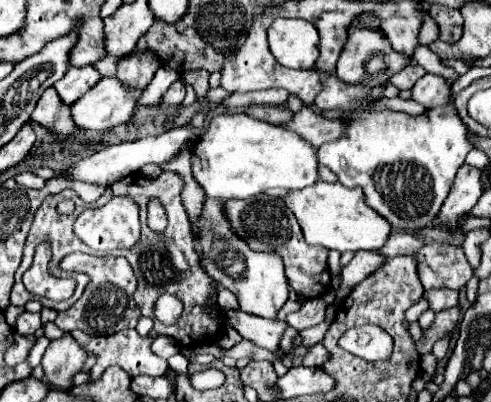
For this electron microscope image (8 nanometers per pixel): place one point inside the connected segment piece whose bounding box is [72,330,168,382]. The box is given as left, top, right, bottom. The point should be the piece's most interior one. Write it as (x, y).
(127, 349)

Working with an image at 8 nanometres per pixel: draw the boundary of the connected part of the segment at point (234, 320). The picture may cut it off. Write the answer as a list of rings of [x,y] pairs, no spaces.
[[[228,310],[226,312],[226,322],[228,326],[236,328],[240,332],[240,336],[244,336],[246,340],[254,342],[260,348],[266,348],[270,352],[274,352],[286,332],[286,328],[290,324],[282,322],[282,320],[266,320],[262,316],[252,316],[246,312],[234,312]]]

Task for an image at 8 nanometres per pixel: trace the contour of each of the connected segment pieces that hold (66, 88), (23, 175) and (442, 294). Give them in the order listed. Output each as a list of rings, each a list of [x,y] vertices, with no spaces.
[[[70,66],[68,72],[64,74],[64,78],[54,84],[54,88],[56,88],[58,96],[62,98],[62,102],[74,104],[80,96],[84,96],[88,90],[92,90],[100,78],[102,76],[94,66],[84,66],[84,68]]]
[[[20,172],[20,174],[16,176],[16,182],[22,184],[22,186],[28,186],[28,188],[34,188],[34,190],[44,188],[44,184],[46,184],[46,180],[40,178],[40,176],[34,174],[34,172]]]
[[[432,290],[432,292],[424,292],[424,298],[430,302],[430,308],[434,312],[442,312],[442,310],[454,308],[458,304],[456,290]]]

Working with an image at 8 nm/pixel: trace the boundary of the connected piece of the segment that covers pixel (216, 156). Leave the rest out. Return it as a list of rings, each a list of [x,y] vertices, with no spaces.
[[[240,112],[214,114],[210,126],[192,146],[192,174],[196,182],[202,186],[206,196],[222,198],[222,200],[248,198],[262,194],[264,190],[302,190],[306,186],[314,186],[320,180],[318,156],[310,142],[306,142],[302,136],[290,132],[284,126],[276,126],[266,120],[256,120]]]

